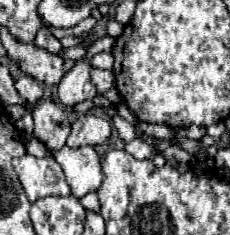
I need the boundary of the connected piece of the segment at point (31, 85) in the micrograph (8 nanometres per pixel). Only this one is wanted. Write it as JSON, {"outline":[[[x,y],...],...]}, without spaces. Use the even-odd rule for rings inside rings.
{"outline":[[[22,76],[20,80],[16,80],[16,90],[18,90],[18,94],[20,94],[26,102],[32,102],[32,104],[40,102],[40,100],[42,100],[42,94],[44,94],[42,84],[36,82],[36,80],[32,80],[30,76]]]}

